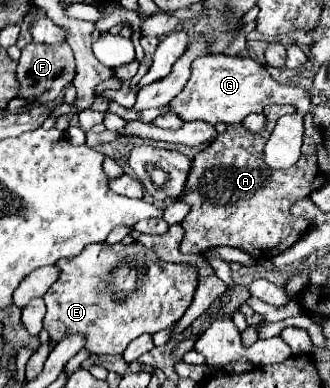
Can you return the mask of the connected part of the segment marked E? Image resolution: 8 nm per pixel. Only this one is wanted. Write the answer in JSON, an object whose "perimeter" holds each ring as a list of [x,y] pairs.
{"perimeter":[[[91,243],[77,257],[59,259],[55,265],[61,273],[45,295],[47,315],[43,319],[43,325],[49,331],[49,339],[53,343],[81,333],[85,337],[85,349],[93,355],[123,355],[125,347],[139,335],[157,333],[179,321],[191,305],[193,291],[197,287],[197,273],[193,267],[189,267],[187,263],[165,263],[141,243]]]}

